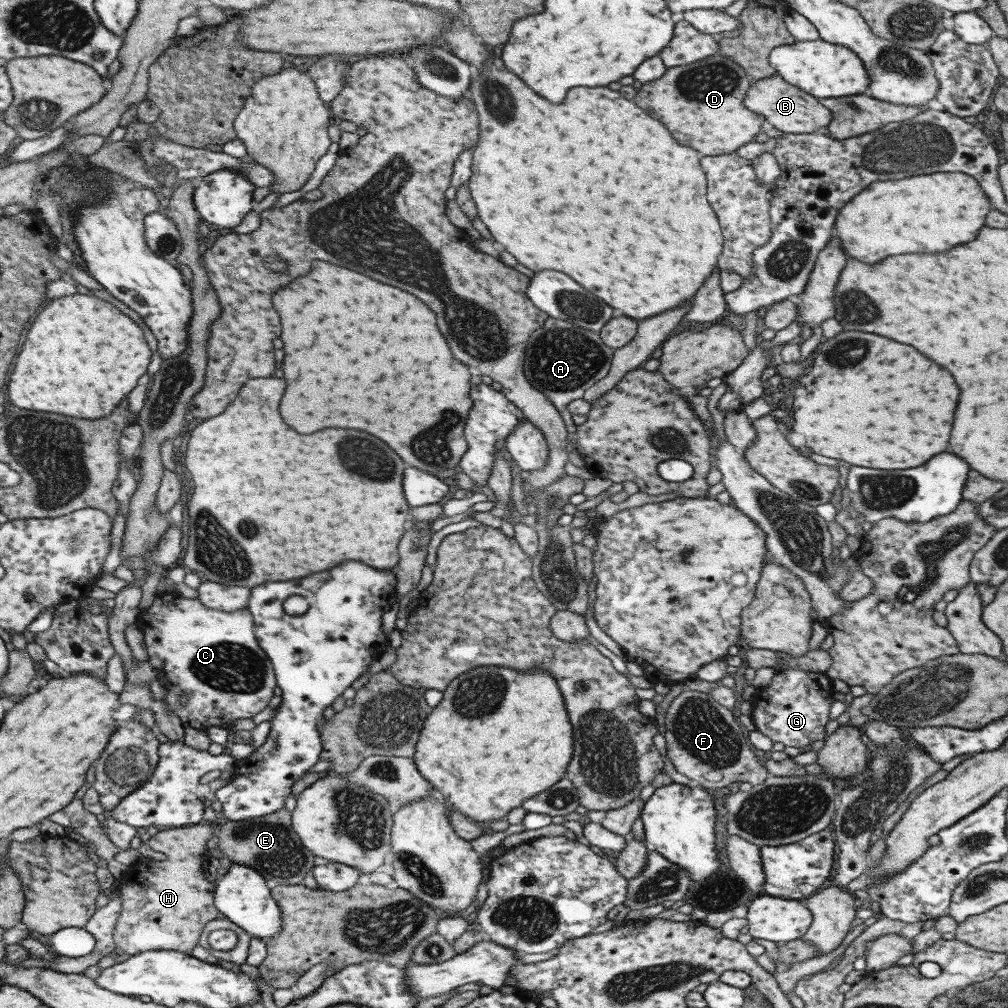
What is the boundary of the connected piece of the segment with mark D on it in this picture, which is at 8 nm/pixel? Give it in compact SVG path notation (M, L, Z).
M717 52L703 60L696 60L689 64L666 68L664 73L652 82L642 85L636 85L637 94L633 102L649 112L655 120L661 120L669 134L685 146L695 148L703 156L717 156L733 153L739 146L747 144L754 140L755 135L761 128L761 122L764 118L757 113L751 112L744 105L744 96L746 95L751 77L729 57Z

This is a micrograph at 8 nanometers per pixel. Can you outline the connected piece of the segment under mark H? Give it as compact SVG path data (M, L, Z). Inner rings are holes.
M200 822L181 827L169 827L167 830L157 832L155 836L149 838L148 845L153 851L166 855L165 860L142 859L138 868L125 871L115 881L116 890L122 899L121 912L112 930L112 939L114 946L122 950L123 957L150 950L175 950L190 954L191 949L198 944L202 928L211 920L224 918L213 905L214 883L209 882L204 873L204 865L211 858L206 842L214 839L215 829L207 823Z

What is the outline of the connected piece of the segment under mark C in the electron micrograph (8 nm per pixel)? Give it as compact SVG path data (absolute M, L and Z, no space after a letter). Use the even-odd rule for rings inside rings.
M163 592L156 595L153 599L152 606L145 609L140 609L140 613L133 622L133 626L139 628L143 633L144 647L147 655L147 662L156 670L157 679L162 682L167 693L163 700L166 707L182 722L183 726L191 726L197 730L204 730L207 727L229 727L234 720L239 718L251 718L260 710L268 706L269 700L273 698L276 692L276 680L272 671L272 664L266 657L266 654L261 650L261 647L256 643L254 635L254 624L250 612L247 608L234 610L231 612L223 612L220 610L205 608L197 599L183 598L176 592Z

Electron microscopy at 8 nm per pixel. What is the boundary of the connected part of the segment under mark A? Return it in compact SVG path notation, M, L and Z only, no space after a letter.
M548 317L543 326L531 332L527 339L525 357L522 362L525 380L528 380L533 388L542 392L558 410L569 434L571 445L576 426L566 406L572 400L581 399L587 388L592 387L607 374L612 355L613 350L602 344L598 333L583 330L557 318Z

